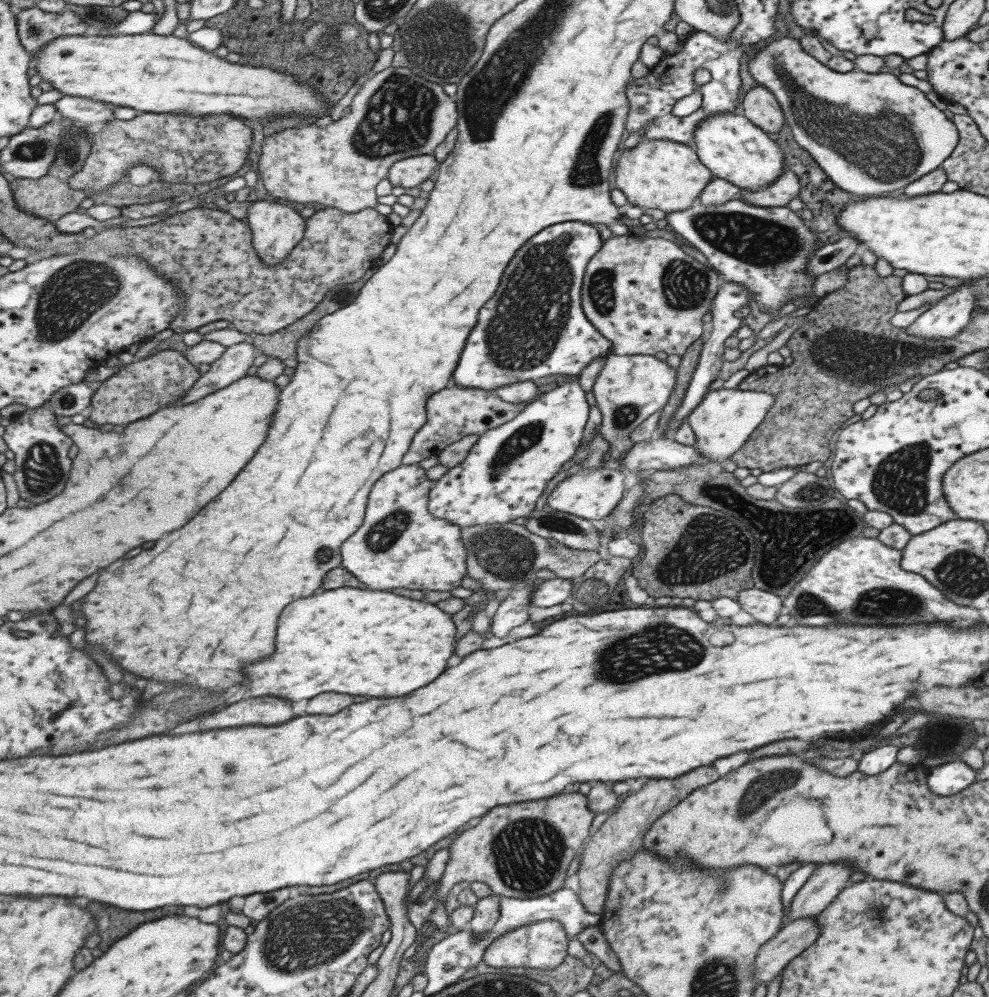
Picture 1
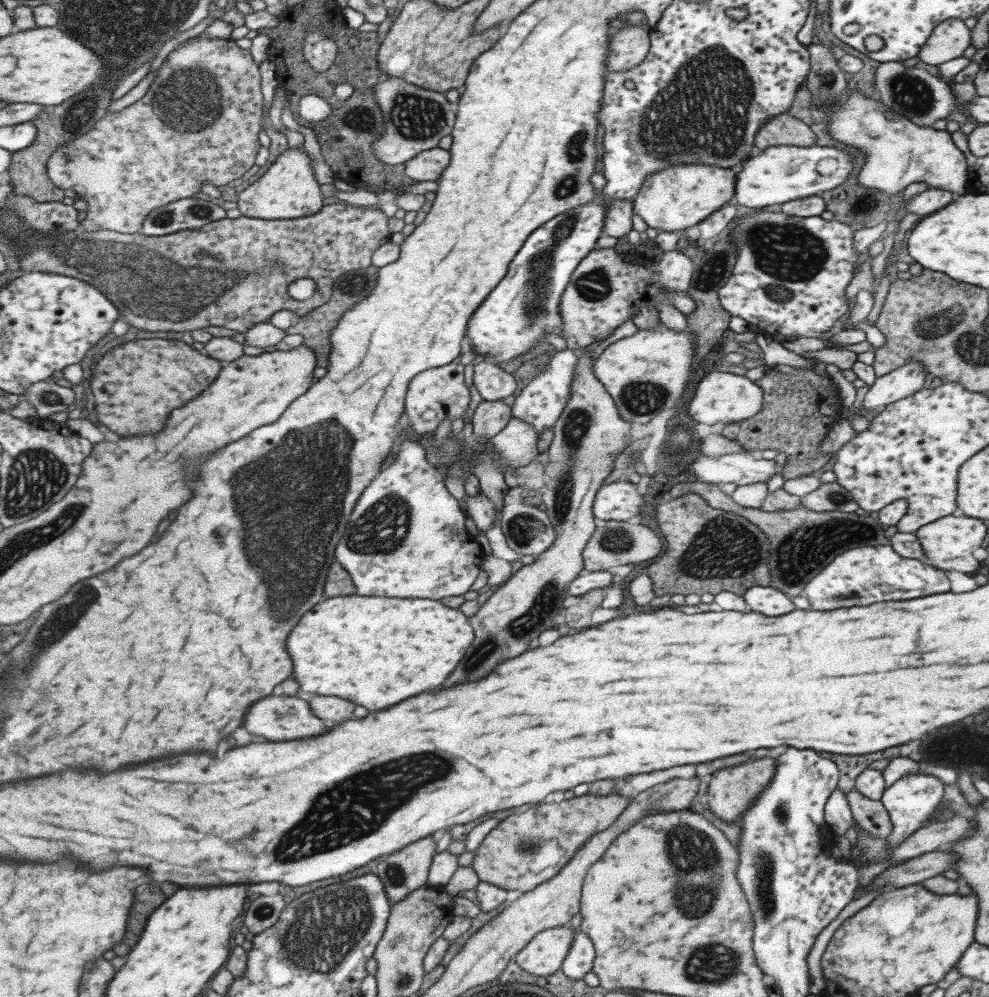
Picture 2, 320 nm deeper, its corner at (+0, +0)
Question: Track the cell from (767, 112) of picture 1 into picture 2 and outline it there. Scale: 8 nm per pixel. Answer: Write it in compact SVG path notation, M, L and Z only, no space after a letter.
M787 113L766 120L754 136L755 151L765 150L771 146L806 147L814 142L815 135L809 126Z

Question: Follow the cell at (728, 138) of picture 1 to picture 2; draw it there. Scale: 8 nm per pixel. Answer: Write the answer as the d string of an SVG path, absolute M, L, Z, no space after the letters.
M807 145L771 146L755 151L744 160L743 169L736 174L733 200L747 208L772 209L791 200L825 193L845 183L859 164L860 156L847 147Z

